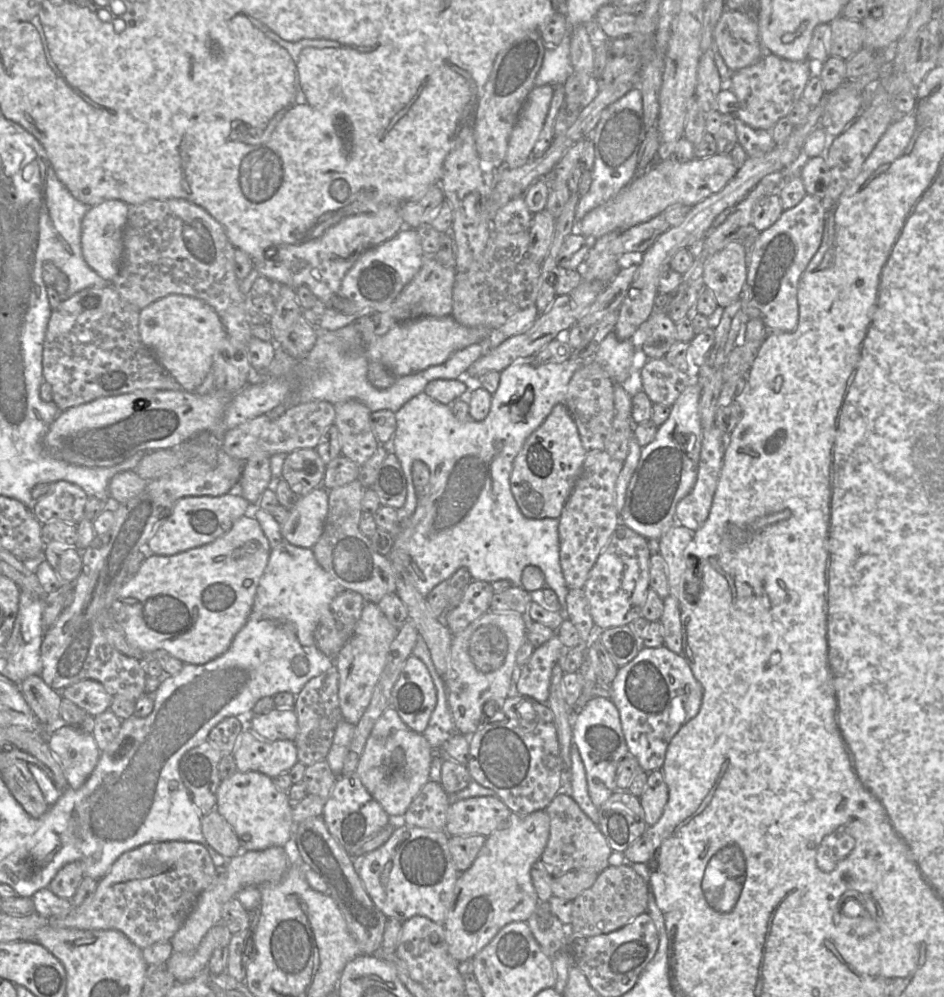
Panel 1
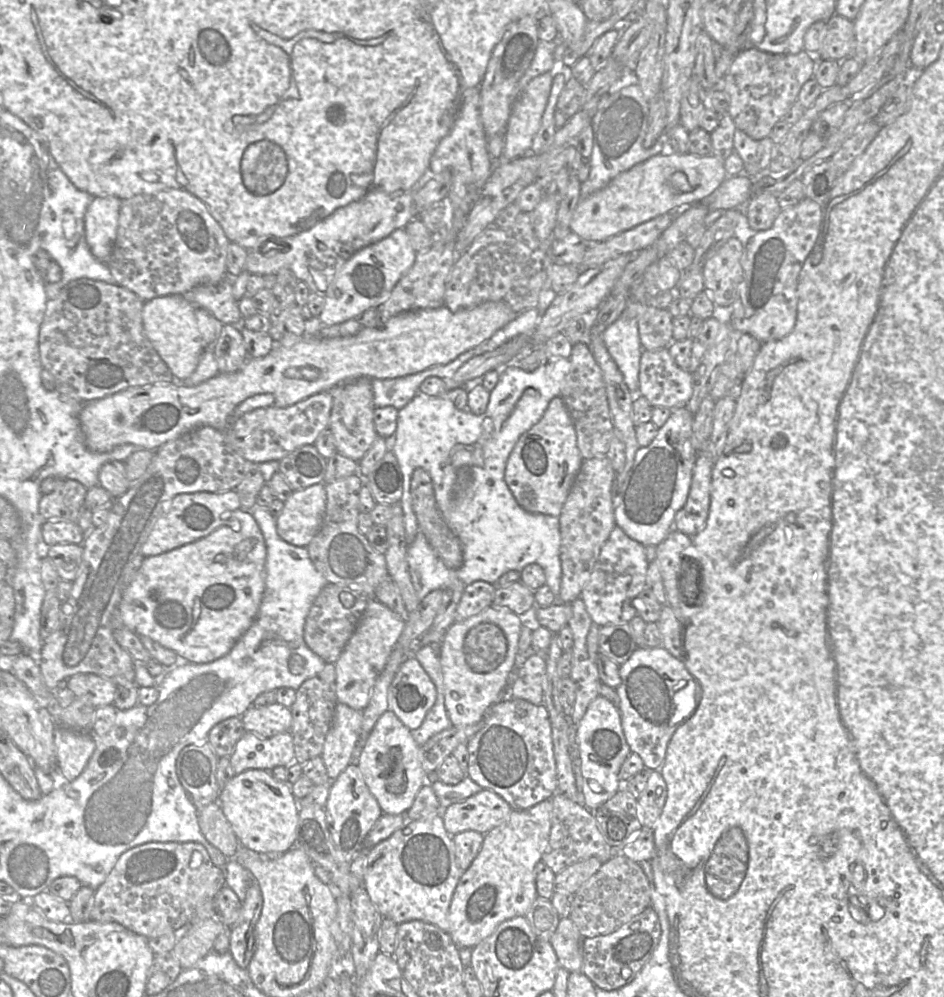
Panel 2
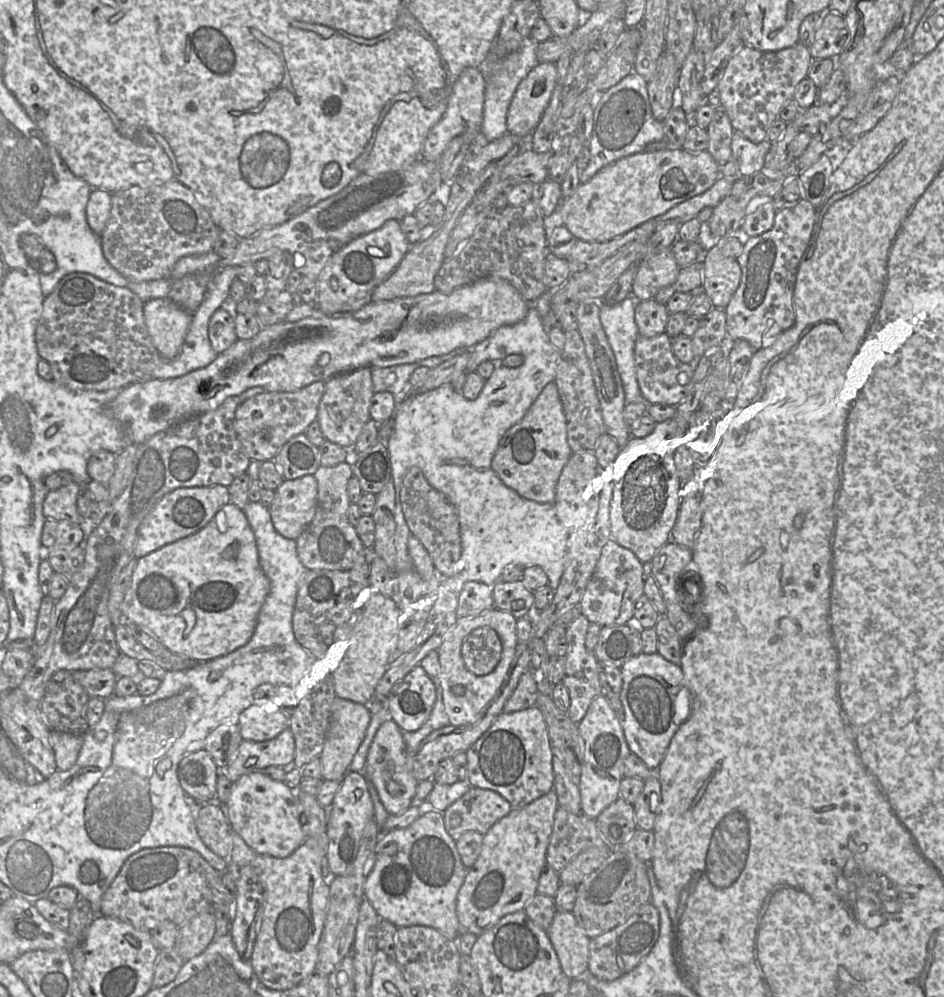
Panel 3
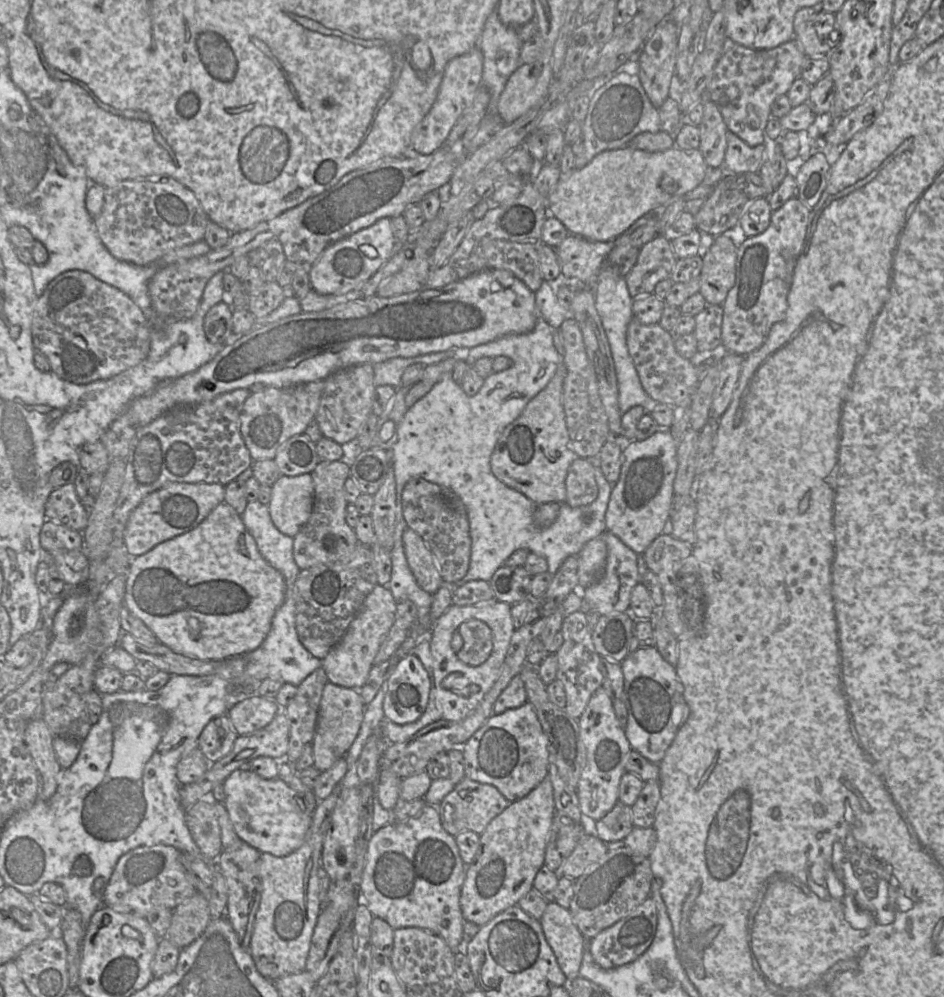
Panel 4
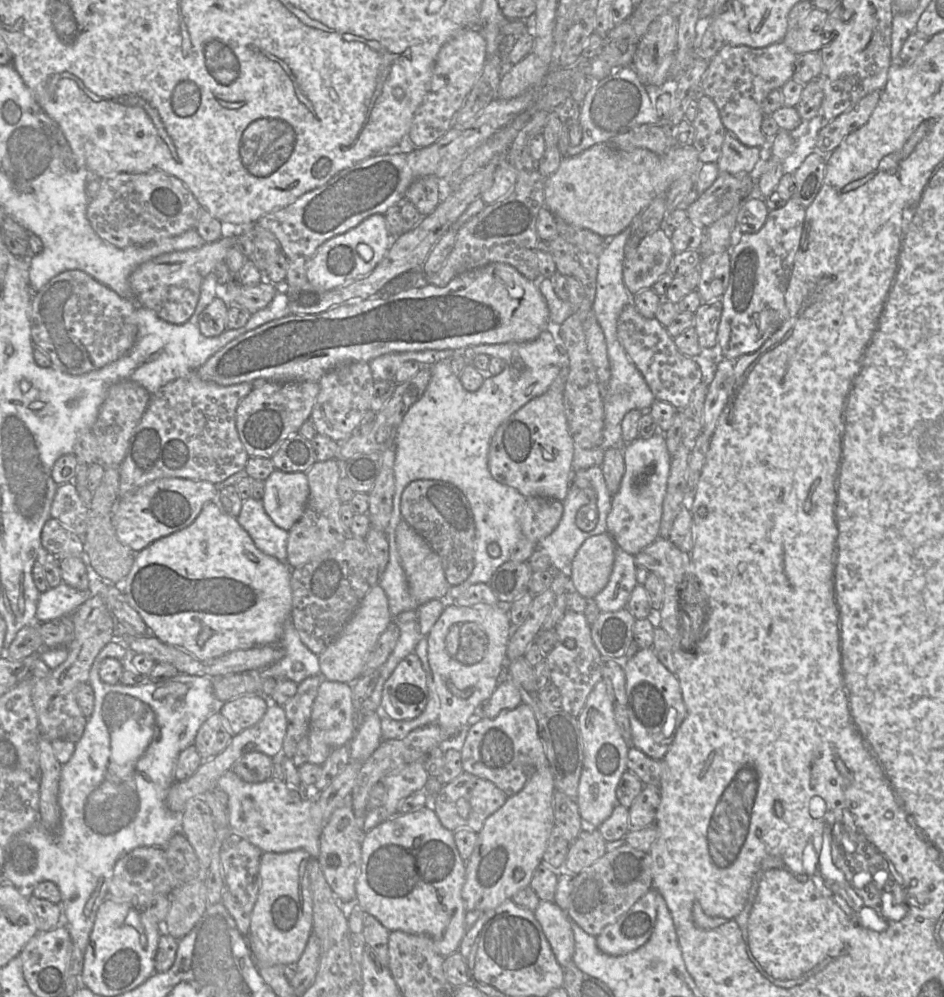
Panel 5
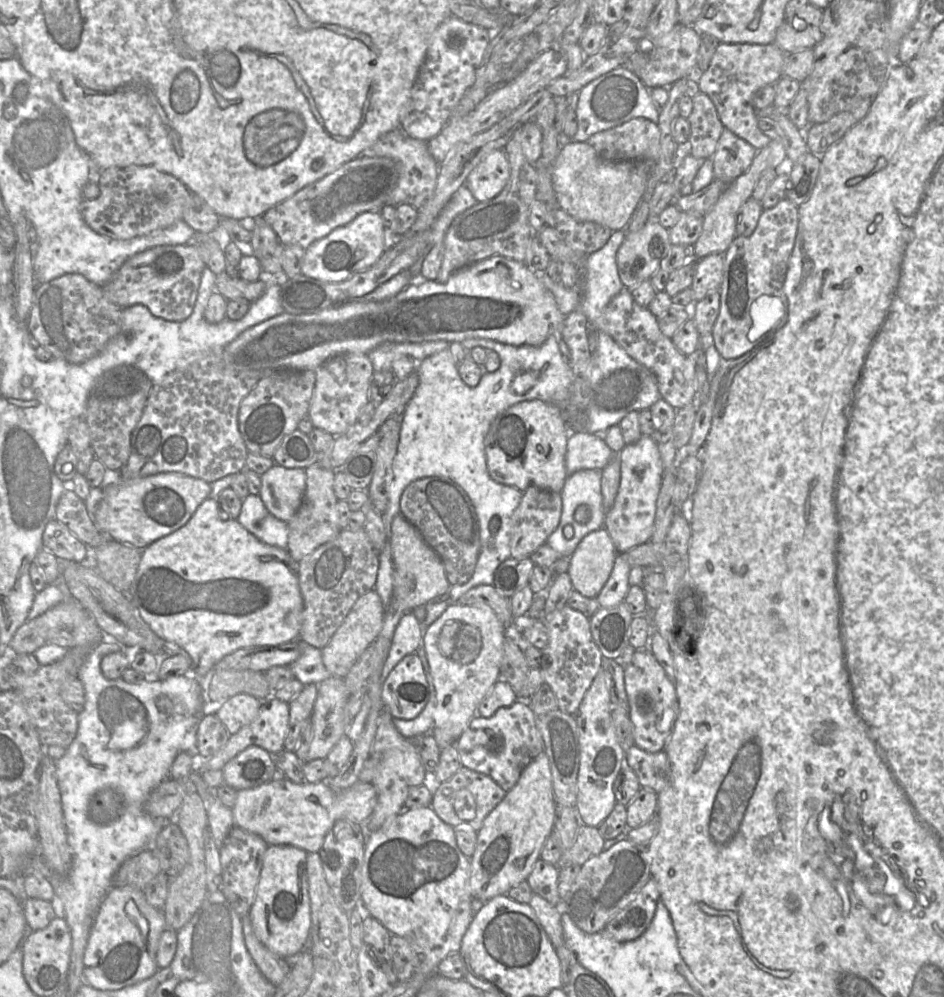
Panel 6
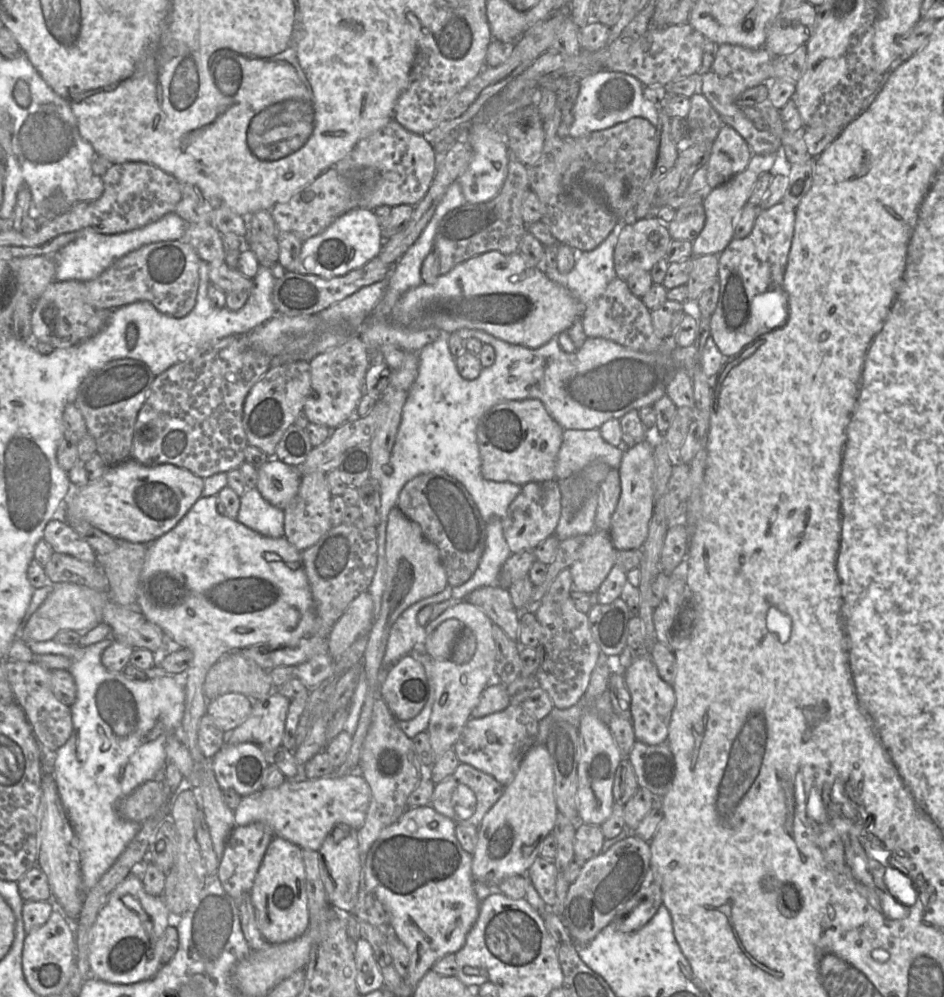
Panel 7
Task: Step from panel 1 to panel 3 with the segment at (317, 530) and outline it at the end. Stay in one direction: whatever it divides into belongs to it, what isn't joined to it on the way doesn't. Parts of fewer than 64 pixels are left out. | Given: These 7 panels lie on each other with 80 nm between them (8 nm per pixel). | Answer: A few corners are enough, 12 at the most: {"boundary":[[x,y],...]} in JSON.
{"boundary":[[313,475],[284,480],[269,507],[275,530],[297,540],[316,513]]}

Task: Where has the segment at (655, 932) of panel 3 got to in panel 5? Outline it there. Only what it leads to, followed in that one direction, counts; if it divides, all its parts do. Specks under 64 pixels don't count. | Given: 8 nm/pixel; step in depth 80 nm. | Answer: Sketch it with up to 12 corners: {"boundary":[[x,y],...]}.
{"boundary":[[652,887],[596,937],[621,956],[651,937],[657,919]]}

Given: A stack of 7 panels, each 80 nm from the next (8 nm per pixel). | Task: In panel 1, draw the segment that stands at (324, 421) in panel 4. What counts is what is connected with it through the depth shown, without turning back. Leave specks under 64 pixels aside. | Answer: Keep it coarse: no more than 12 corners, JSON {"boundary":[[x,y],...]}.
{"boundary":[[337,403],[341,454],[361,466],[380,444],[371,411]]}

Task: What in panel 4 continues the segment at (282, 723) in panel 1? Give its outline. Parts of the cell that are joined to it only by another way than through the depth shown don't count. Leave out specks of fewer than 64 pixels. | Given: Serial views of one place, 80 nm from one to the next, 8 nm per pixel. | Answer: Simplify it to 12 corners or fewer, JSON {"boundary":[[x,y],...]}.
{"boundary":[[254,695],[226,715],[238,735],[267,726],[275,700]]}

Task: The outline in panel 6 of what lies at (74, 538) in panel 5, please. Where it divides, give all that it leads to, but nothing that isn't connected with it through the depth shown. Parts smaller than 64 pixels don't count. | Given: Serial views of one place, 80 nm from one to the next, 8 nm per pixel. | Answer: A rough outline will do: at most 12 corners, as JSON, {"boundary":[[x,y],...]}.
{"boundary":[[56,519],[42,546],[59,560],[83,562],[90,548]]}

